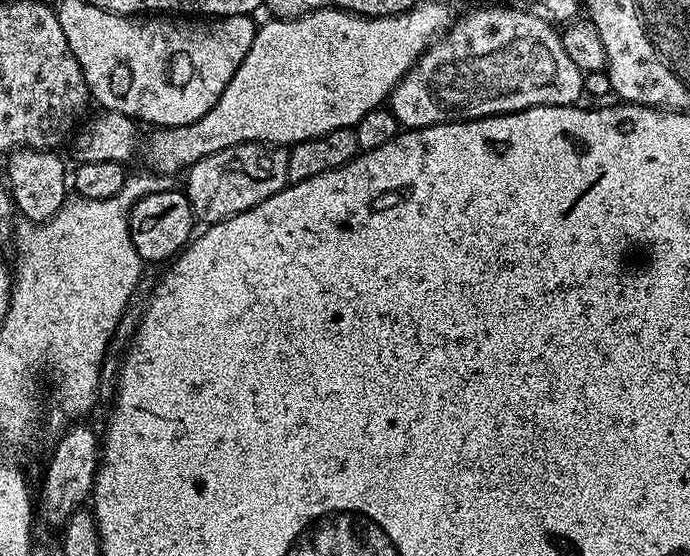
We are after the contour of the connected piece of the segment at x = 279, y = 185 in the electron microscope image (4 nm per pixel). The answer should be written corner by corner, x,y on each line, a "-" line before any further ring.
235,144
226,150
218,150
206,158
202,158
197,164
191,165
187,169
188,188
186,195
192,215
197,221
201,220
201,225
217,224
234,214
242,214
278,194
283,188
288,187
288,153
283,147
269,146
267,144

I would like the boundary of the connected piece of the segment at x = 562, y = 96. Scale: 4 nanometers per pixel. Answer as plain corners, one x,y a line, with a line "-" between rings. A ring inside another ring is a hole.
501,6
501,8
476,8
473,12
468,12
464,17
457,19
437,39
435,42
422,53
416,60
416,65
411,68
401,78
396,89
390,97
390,107
394,118
405,129
409,128
429,128
435,124
449,124
450,122
458,122
459,120
481,120
487,116
502,116
505,112
521,112
527,108
534,106
566,106
567,104
575,105
579,96
585,95
584,77
585,73
581,72
578,66
574,66
574,58
570,58
570,54
566,54
566,50
560,41
560,32
557,31
549,21
538,18
534,13
522,8
510,8

